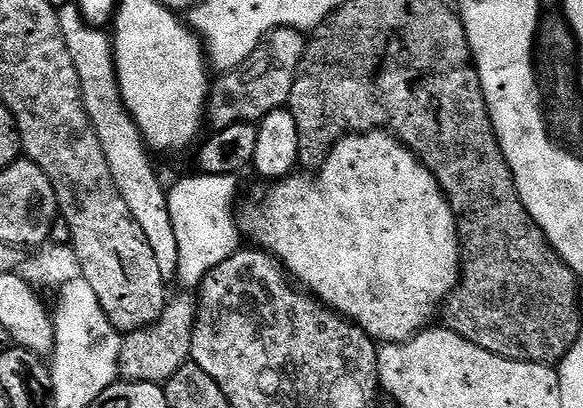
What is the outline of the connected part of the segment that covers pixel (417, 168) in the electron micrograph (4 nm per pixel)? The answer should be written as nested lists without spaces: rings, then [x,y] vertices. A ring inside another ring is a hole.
[[[386,131],[370,133],[348,133],[329,151],[323,165],[314,176],[307,178],[290,175],[276,180],[271,190],[263,197],[260,205],[242,206],[238,227],[244,238],[251,237],[250,244],[269,253],[279,260],[279,264],[310,296],[320,301],[328,309],[335,310],[340,317],[354,321],[357,327],[366,331],[376,343],[406,342],[416,333],[420,333],[432,324],[431,316],[446,301],[447,296],[459,284],[461,268],[461,250],[459,248],[459,229],[455,226],[455,216],[447,203],[447,197],[441,191],[437,179],[426,169],[411,150],[406,149],[399,140]]]

